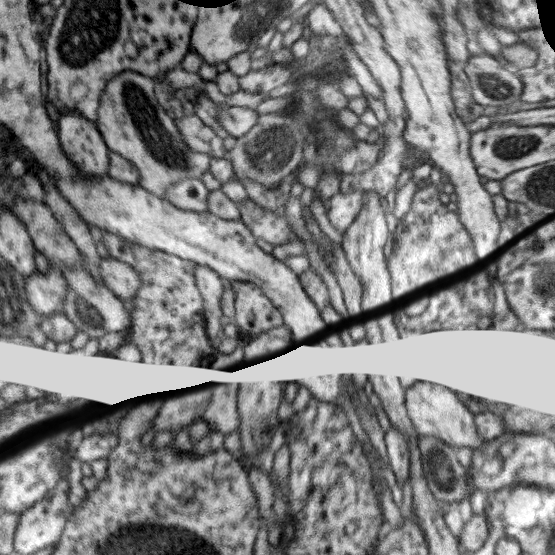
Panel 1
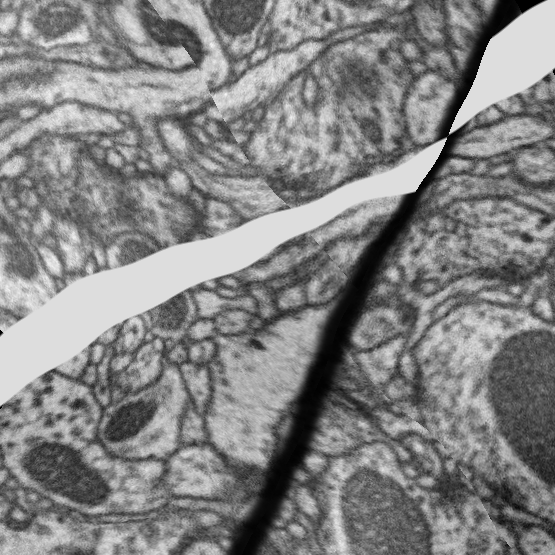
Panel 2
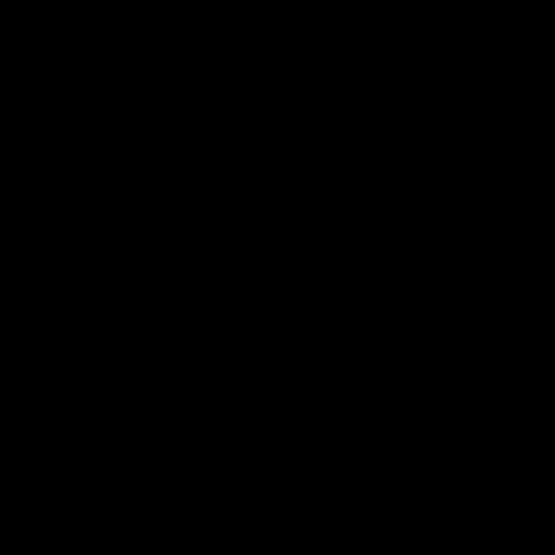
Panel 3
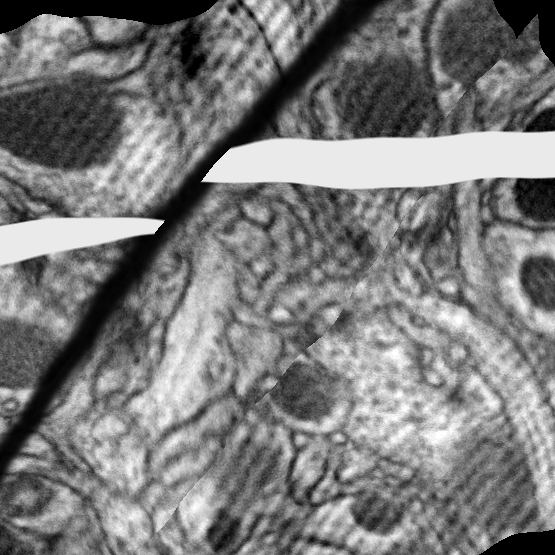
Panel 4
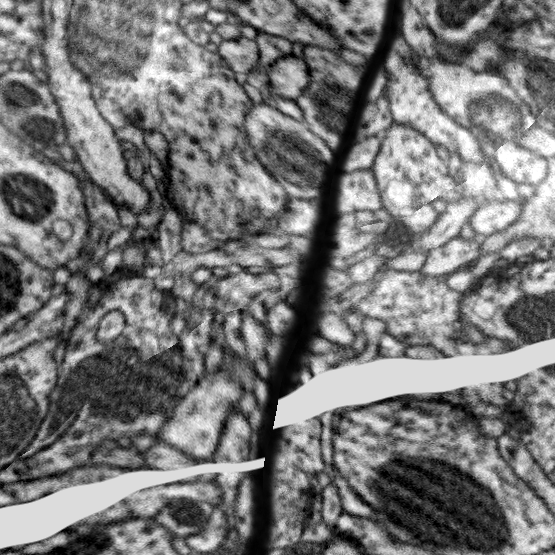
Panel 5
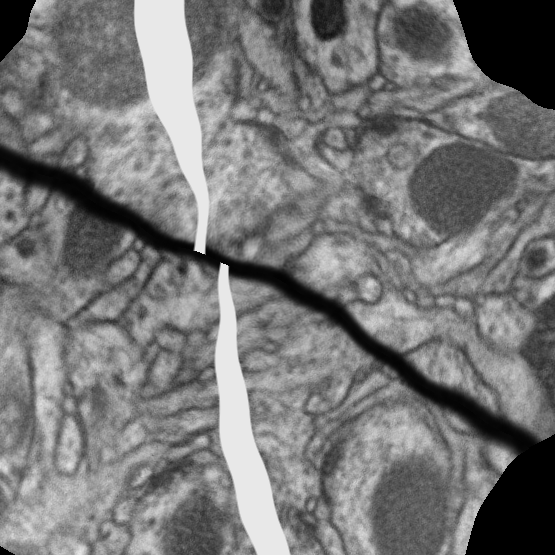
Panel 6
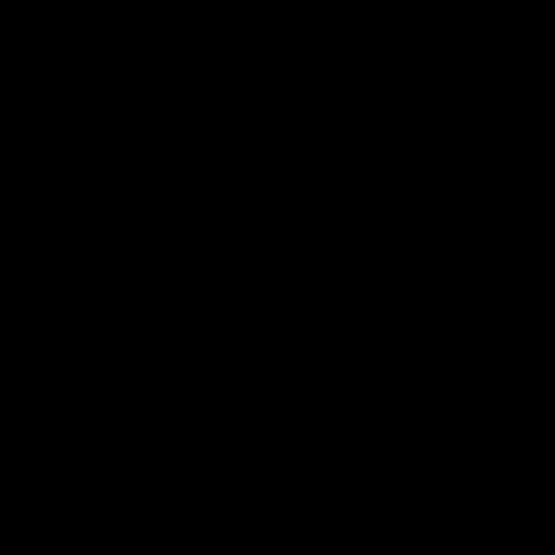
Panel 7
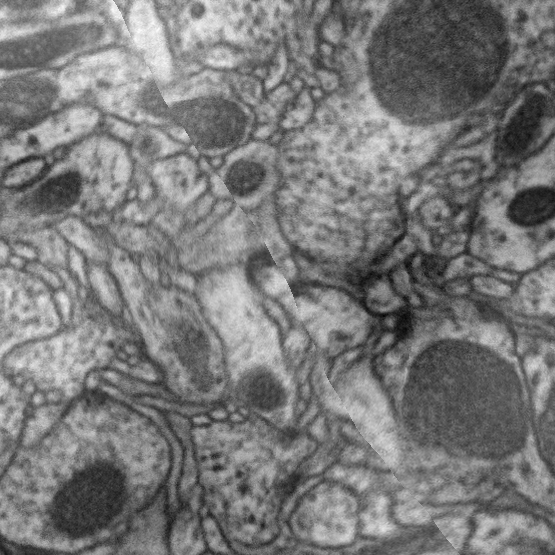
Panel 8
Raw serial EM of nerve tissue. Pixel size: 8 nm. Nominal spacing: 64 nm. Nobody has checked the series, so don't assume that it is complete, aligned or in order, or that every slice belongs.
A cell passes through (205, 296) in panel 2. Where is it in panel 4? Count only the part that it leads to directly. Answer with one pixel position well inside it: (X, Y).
(280, 237)

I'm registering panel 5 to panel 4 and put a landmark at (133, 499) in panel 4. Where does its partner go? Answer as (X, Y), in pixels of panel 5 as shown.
(396, 116)

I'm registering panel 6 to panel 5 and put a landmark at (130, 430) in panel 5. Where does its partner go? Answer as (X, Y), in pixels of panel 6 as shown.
(507, 198)

